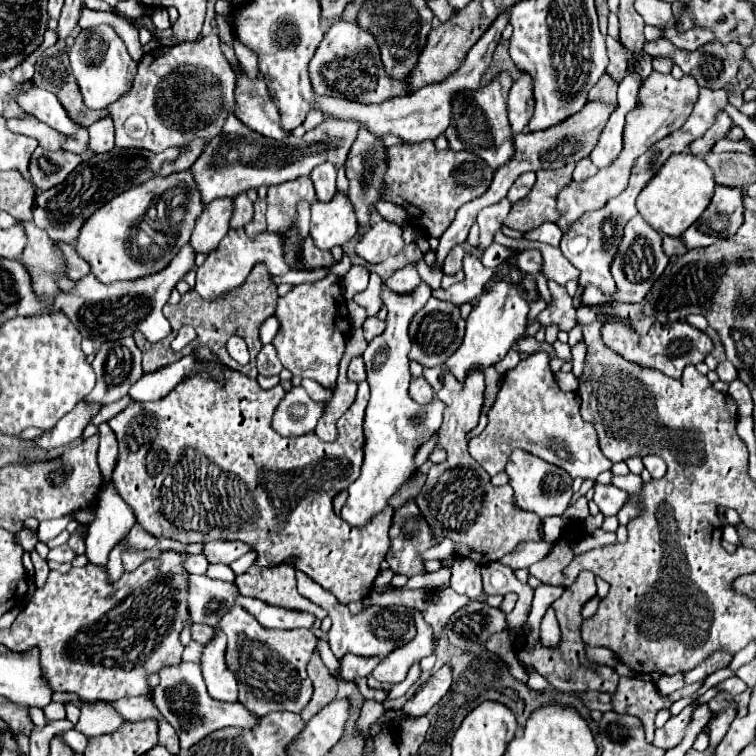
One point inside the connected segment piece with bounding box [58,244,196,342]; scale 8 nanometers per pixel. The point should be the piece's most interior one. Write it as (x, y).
(103, 312)

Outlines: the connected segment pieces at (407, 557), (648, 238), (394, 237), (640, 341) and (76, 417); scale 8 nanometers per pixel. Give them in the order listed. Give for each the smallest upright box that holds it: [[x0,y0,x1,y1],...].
[[386,500,440,576],[610,216,668,302],[356,220,404,262],[602,320,714,378],[34,402,100,450]]

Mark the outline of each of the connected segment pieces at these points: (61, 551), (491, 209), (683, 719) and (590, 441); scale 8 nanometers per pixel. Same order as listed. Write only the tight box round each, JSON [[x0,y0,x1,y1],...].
[[48,544,76,563],[478,198,512,250],[654,700,700,750],[468,352,612,480]]

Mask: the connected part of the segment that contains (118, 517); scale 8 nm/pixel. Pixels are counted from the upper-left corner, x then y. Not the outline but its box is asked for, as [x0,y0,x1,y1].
[86,484,136,564]

